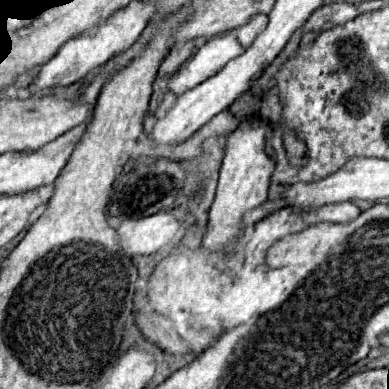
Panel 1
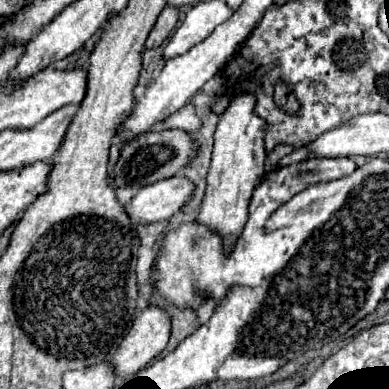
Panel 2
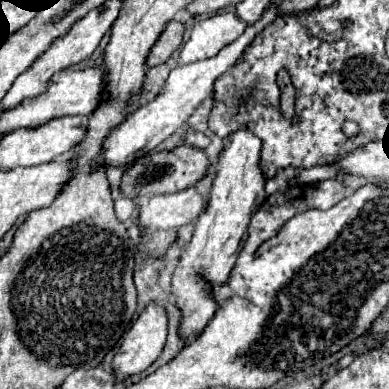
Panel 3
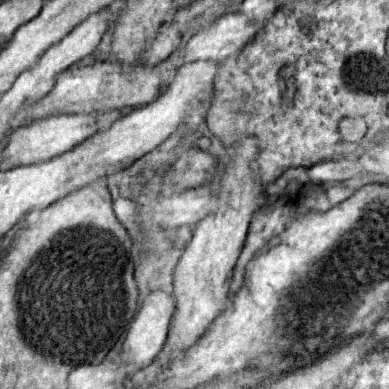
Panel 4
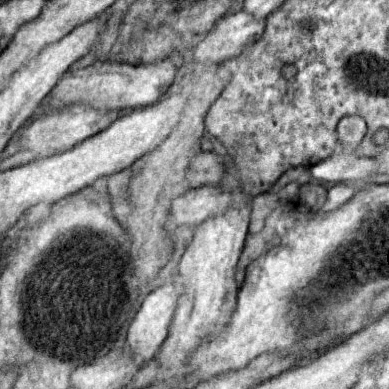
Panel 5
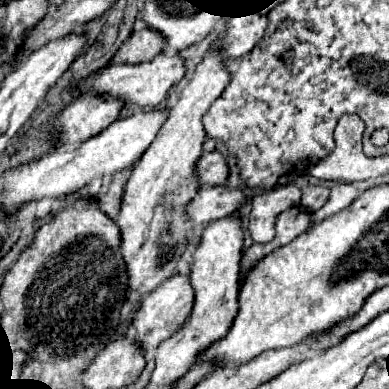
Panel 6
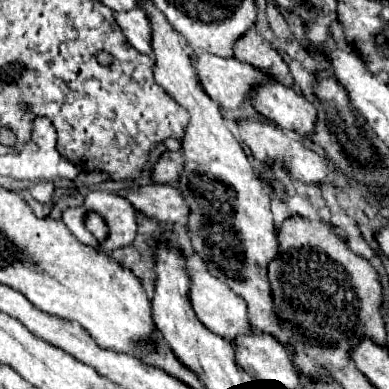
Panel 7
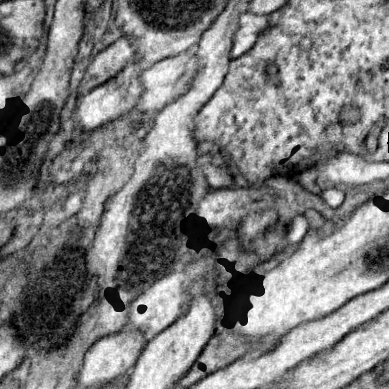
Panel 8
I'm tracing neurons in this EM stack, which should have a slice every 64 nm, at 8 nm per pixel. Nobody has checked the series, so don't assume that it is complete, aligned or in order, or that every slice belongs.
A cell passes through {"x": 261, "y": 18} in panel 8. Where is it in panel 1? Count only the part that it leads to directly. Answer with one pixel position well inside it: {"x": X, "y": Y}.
{"x": 212, "y": 59}

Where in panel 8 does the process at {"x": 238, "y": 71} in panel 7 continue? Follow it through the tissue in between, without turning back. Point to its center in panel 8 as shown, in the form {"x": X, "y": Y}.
{"x": 163, "y": 83}

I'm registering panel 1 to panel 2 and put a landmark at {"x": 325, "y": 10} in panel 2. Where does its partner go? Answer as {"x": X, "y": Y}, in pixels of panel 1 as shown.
{"x": 338, "y": 52}

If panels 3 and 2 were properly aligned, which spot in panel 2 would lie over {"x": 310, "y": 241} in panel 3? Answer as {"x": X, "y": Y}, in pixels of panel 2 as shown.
{"x": 313, "y": 220}

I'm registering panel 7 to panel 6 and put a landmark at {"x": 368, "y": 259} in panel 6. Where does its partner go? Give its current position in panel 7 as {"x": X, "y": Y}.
{"x": 20, "y": 259}

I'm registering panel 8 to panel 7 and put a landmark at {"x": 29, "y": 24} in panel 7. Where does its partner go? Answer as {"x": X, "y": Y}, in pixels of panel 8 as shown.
{"x": 348, "y": 31}

